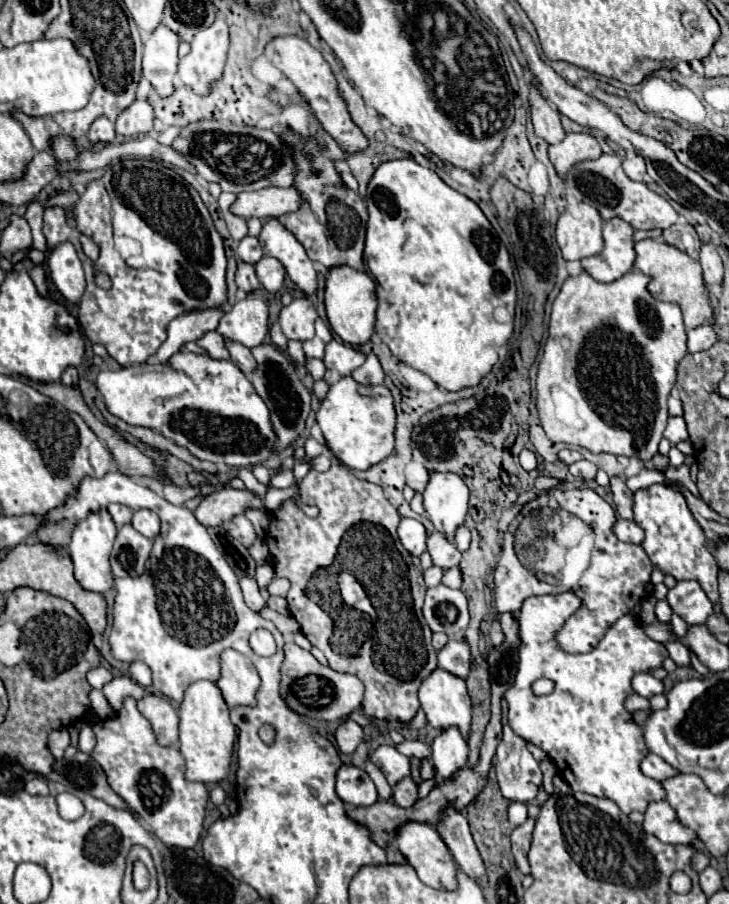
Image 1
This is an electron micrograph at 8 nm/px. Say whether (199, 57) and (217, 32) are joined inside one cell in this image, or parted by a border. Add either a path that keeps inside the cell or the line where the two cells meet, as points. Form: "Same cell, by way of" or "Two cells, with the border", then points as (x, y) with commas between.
Same cell, by way of (201, 42)

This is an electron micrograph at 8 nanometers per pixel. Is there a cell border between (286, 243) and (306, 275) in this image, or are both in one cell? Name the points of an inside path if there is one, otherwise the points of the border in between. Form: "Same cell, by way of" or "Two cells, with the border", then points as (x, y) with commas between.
Same cell, by way of (297, 255), (297, 265)

